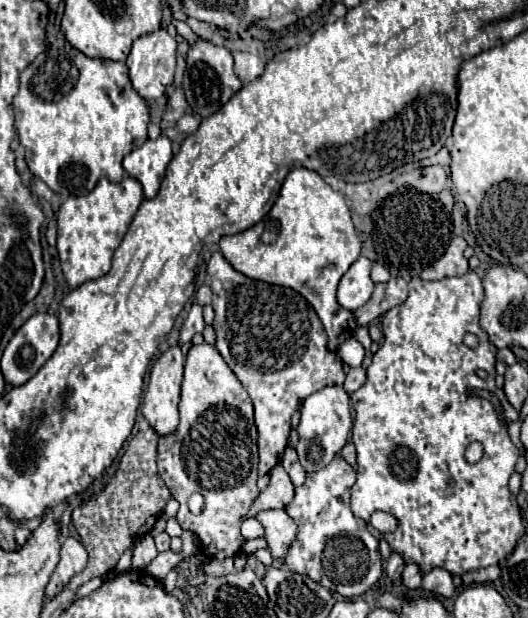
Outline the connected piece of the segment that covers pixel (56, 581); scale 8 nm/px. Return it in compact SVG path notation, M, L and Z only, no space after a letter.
M67 537L61 547L61 559L45 589L45 597L47 599L55 597L55 593L59 593L59 589L63 589L63 585L67 585L67 581L75 573L81 573L85 569L85 565L87 565L87 551L75 537Z

